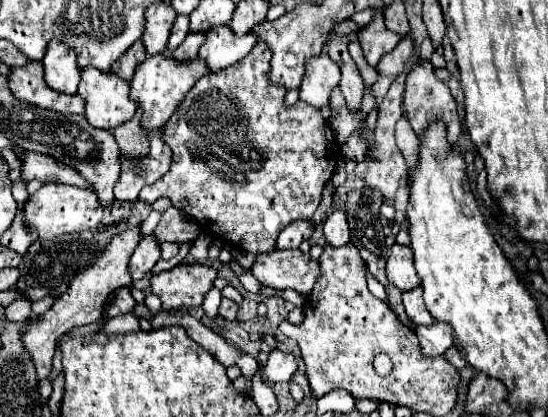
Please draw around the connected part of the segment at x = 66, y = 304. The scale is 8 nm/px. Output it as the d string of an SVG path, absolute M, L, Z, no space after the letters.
M135 226L131 230L125 230L119 236L115 236L109 242L107 250L101 254L101 258L91 268L87 268L85 272L77 274L71 280L69 290L61 298L55 298L55 304L53 304L53 308L47 314L29 320L29 324L27 324L25 332L23 332L23 342L25 342L25 348L29 350L29 354L31 354L33 362L35 362L39 380L45 380L51 374L51 368L53 368L53 352L55 352L57 338L63 336L65 332L69 332L71 328L87 326L91 322L101 320L103 318L103 306L105 306L107 296L111 292L119 290L121 286L129 286L131 284L131 276L129 276L127 264L129 264L129 258L133 254L135 246L139 244L139 240L141 240L139 226Z

